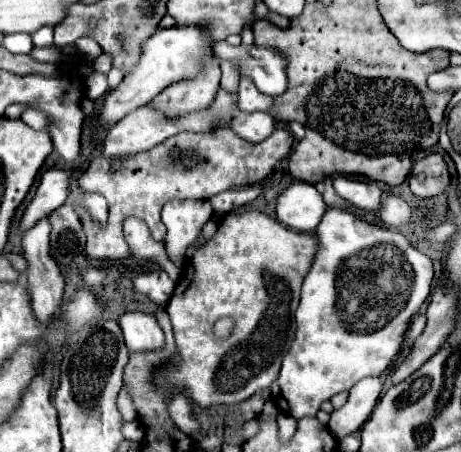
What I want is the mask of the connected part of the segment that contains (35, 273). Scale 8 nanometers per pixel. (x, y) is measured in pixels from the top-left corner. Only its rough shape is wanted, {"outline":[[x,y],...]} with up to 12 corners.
{"outline":[[45,216],[23,236],[31,308],[47,326],[63,298]]}

